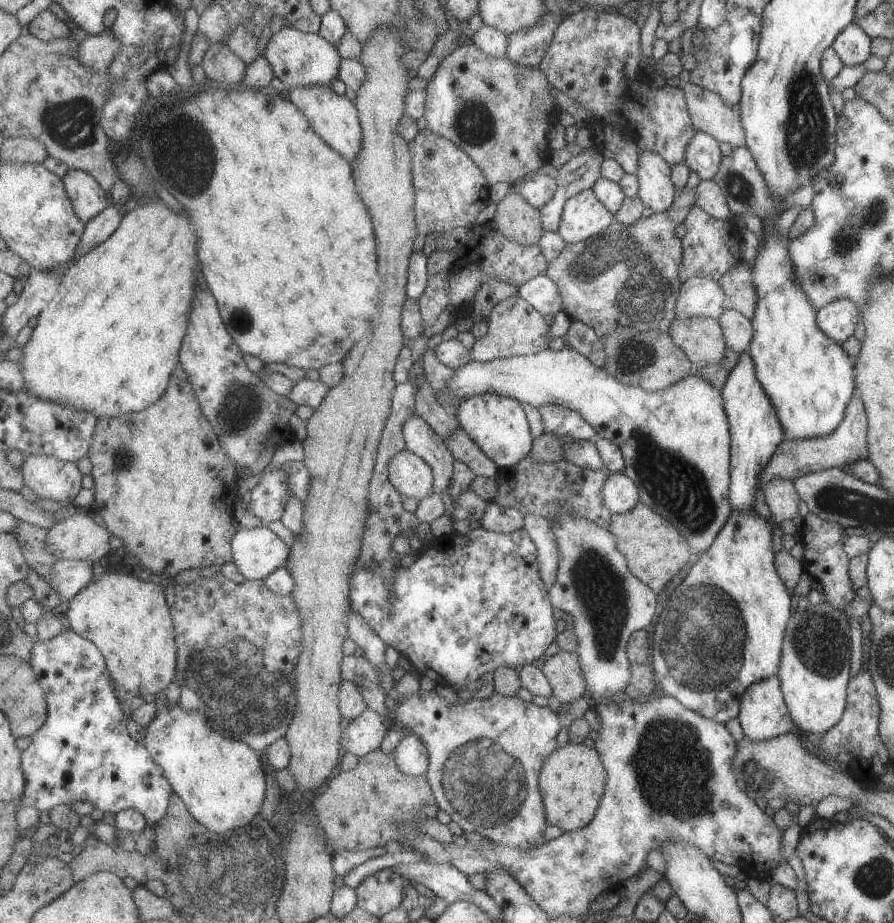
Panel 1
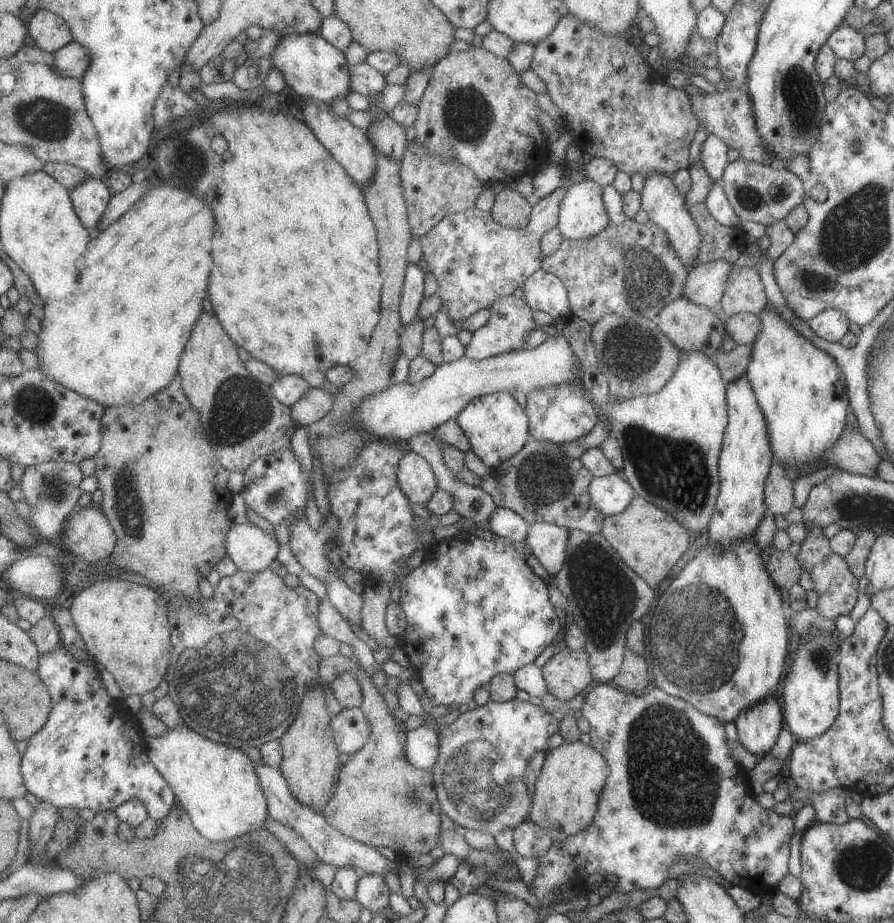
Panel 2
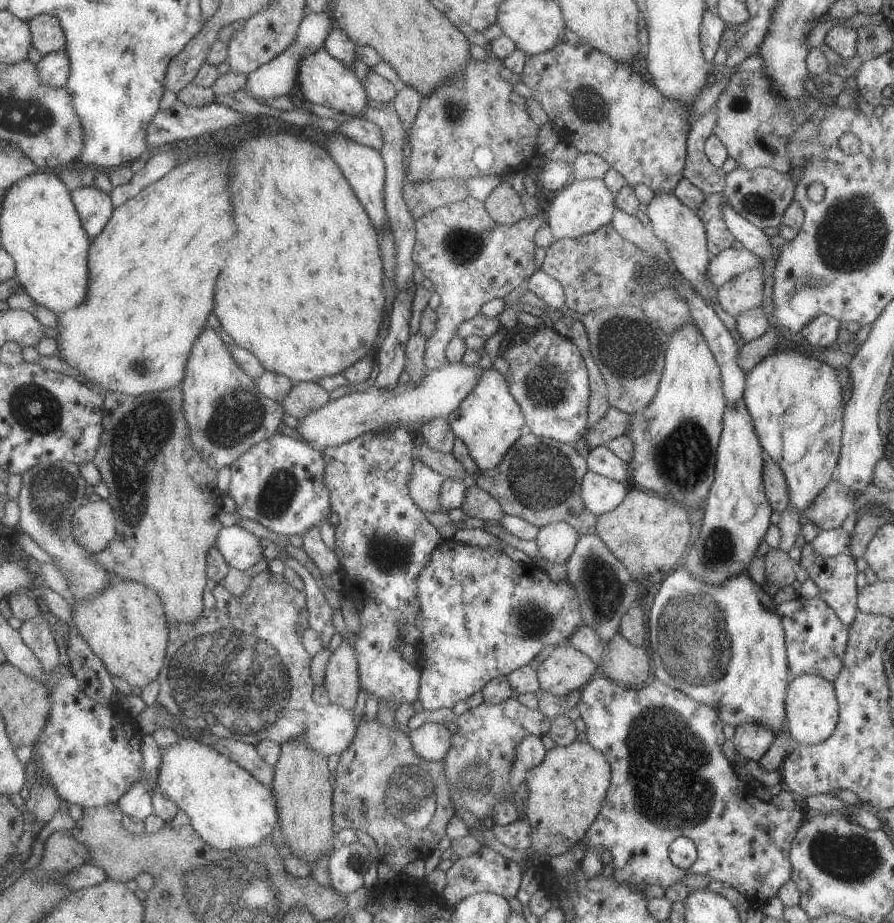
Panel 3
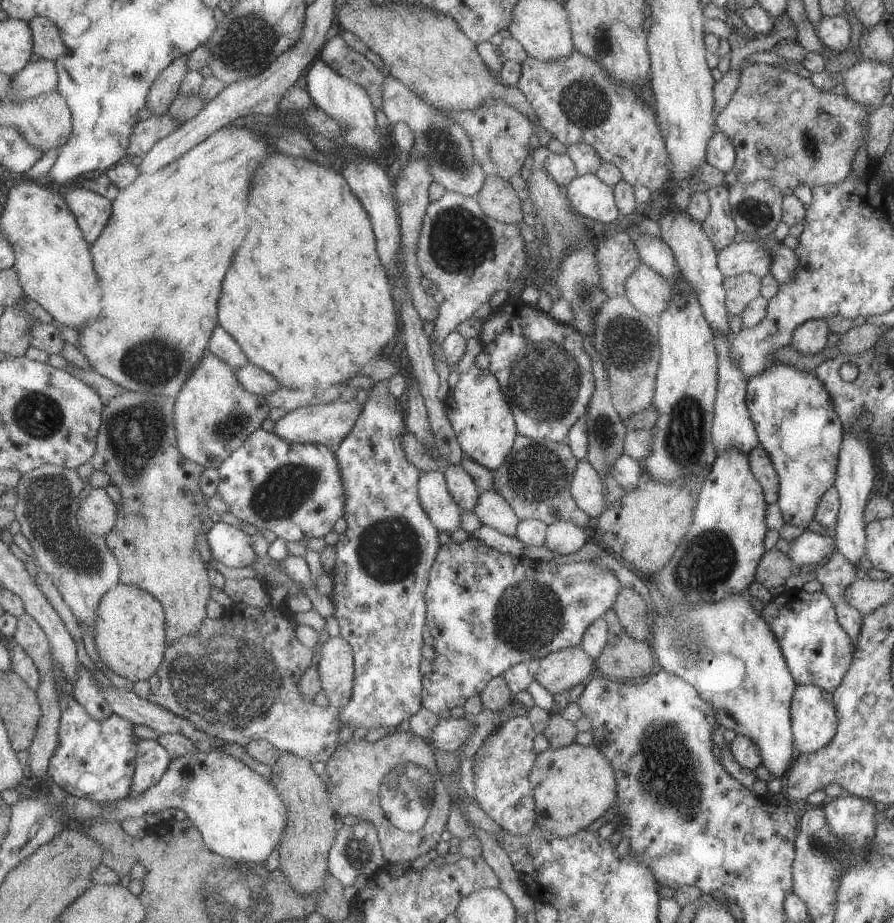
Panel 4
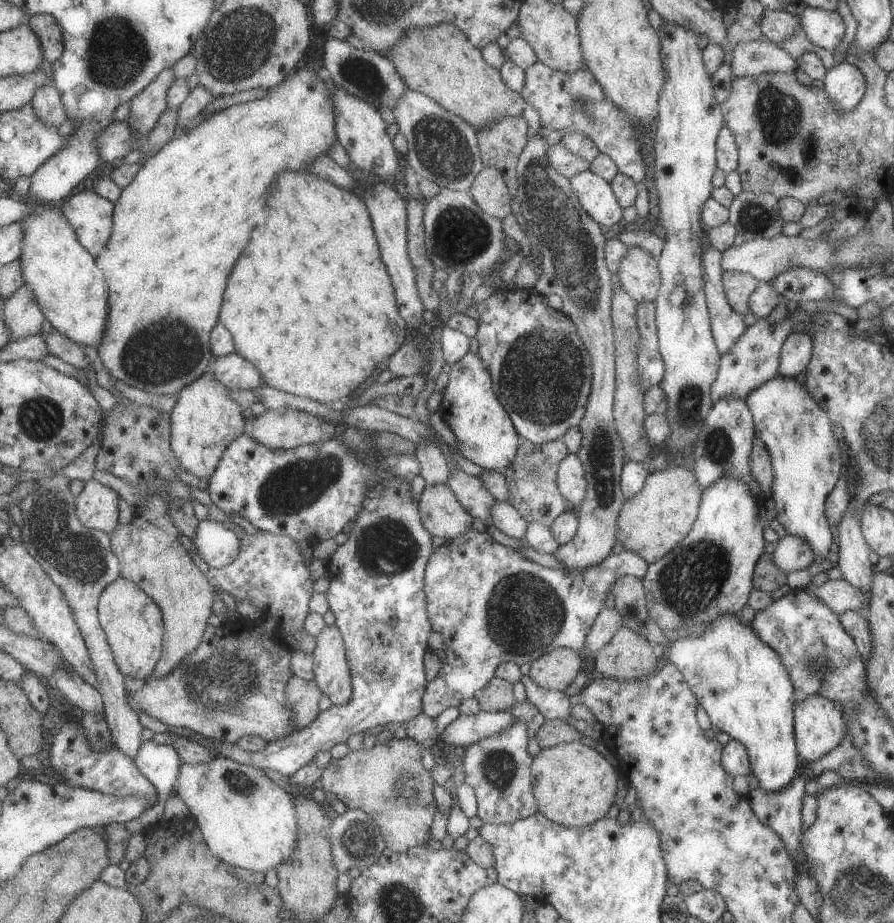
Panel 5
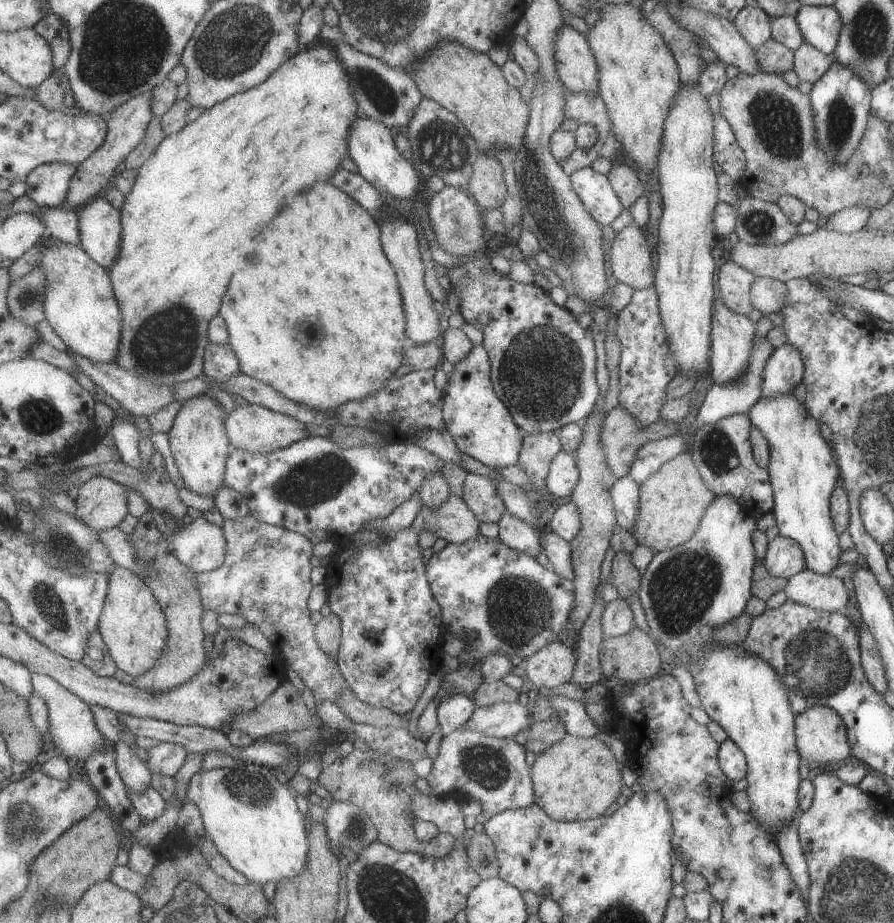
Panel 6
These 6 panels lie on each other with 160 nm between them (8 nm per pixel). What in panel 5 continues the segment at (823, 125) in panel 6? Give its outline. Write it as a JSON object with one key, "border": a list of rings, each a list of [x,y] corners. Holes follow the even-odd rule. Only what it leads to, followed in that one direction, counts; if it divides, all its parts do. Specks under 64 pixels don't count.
{"border":[[[847,61],[835,62],[822,78],[821,91],[833,100],[838,111],[848,111],[856,106],[866,92],[866,80],[856,65]]]}

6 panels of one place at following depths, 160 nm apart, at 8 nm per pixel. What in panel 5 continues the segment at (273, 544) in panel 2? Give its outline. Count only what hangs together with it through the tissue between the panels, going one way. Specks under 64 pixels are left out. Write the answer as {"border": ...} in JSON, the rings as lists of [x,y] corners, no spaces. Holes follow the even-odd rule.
{"border":[[[207,519],[199,523],[193,545],[209,567],[221,568],[233,564],[239,558],[242,538],[227,525]]]}

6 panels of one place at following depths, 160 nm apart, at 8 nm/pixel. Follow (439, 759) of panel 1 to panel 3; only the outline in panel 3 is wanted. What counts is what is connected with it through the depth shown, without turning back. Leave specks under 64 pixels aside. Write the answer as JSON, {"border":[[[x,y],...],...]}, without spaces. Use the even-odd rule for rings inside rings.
{"border":[[[507,699],[499,704],[487,704],[482,702],[476,707],[467,709],[457,715],[454,722],[456,731],[452,733],[452,746],[448,748],[444,759],[444,777],[448,786],[448,793],[453,805],[462,807],[467,812],[473,813],[481,822],[485,816],[492,818],[493,807],[502,799],[509,799],[513,786],[508,784],[511,780],[508,776],[514,764],[516,746],[529,735],[542,737],[548,734],[550,718],[545,716],[537,707],[527,708],[517,699]]]}

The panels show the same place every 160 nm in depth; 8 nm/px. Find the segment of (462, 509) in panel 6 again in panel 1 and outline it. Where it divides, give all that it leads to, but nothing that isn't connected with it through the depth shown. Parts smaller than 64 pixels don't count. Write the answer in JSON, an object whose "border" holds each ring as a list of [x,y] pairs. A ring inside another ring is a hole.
{"border":[[[410,451],[397,454],[389,466],[390,482],[415,501],[421,501],[432,493],[432,471],[421,458]]]}

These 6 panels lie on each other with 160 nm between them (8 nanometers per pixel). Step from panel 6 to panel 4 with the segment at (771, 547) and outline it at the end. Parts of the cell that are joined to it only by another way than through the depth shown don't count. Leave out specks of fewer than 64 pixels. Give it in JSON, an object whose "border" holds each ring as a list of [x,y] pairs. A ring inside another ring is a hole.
{"border":[[[805,530],[795,538],[786,555],[790,564],[793,563],[798,567],[803,564],[816,565],[832,552],[835,544],[836,541],[827,534]]]}

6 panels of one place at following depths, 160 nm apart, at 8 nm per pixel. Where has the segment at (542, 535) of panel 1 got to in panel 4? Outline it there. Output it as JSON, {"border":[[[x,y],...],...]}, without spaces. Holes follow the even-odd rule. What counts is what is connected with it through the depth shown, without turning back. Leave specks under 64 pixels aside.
{"border":[[[558,520],[546,525],[544,547],[555,555],[577,552],[585,544],[583,529],[569,521]]]}

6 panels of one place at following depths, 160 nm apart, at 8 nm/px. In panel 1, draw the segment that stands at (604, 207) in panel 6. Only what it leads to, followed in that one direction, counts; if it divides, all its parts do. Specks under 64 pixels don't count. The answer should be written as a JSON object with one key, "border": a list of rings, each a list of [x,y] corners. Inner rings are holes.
{"border":[[[590,189],[565,200],[558,234],[565,243],[579,243],[595,236],[614,221],[614,217],[595,198]]]}

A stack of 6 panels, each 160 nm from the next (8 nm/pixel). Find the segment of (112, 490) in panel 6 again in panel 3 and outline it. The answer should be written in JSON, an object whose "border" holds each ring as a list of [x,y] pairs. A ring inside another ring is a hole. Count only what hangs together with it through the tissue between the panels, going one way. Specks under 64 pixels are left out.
{"border":[[[93,497],[73,518],[77,542],[93,555],[116,539],[116,512],[108,500]]]}

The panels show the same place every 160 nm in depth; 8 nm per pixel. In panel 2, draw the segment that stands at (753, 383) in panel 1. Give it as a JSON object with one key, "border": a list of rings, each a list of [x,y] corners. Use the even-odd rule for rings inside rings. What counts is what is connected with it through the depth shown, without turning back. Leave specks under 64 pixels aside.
{"border":[[[745,374],[726,385],[727,424],[718,458],[719,492],[706,528],[709,543],[726,547],[753,534],[767,512],[763,500],[767,473],[775,461],[769,446],[765,417]]]}

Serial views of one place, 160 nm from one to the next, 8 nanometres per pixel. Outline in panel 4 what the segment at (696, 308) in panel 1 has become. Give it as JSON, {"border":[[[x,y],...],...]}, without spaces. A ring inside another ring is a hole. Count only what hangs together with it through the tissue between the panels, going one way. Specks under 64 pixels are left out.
{"border":[[[741,241],[723,247],[716,256],[717,268],[724,277],[751,273],[761,278],[770,269],[768,253],[755,242]]]}

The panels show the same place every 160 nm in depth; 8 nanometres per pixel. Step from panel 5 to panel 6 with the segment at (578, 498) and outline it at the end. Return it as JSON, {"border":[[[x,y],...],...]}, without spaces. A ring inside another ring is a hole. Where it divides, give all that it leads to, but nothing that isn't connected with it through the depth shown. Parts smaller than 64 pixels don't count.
{"border":[[[561,449],[551,460],[545,479],[552,498],[567,498],[578,481],[576,460],[570,452]]]}

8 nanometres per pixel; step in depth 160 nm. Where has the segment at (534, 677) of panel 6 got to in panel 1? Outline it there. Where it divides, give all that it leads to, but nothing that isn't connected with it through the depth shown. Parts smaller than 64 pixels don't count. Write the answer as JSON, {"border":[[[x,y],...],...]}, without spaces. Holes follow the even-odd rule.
{"border":[[[559,650],[545,659],[541,673],[549,682],[551,695],[563,704],[580,698],[586,690],[579,656],[574,652]]]}

